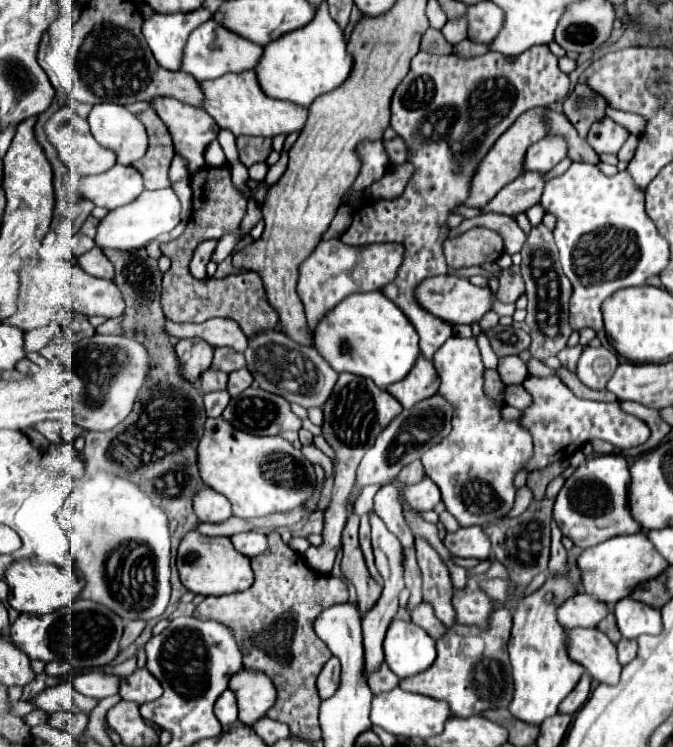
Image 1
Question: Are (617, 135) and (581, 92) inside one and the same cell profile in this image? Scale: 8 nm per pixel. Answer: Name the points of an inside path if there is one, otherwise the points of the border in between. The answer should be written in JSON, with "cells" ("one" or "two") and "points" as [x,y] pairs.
{"cells":"two","points":[[587,140],[587,134],[589,133],[591,126],[595,122],[601,121],[603,118],[607,118]]}

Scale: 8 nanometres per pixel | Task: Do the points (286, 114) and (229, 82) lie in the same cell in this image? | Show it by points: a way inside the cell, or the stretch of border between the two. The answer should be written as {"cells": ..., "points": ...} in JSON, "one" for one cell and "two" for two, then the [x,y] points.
{"cells":"one","points":[[251,112]]}

